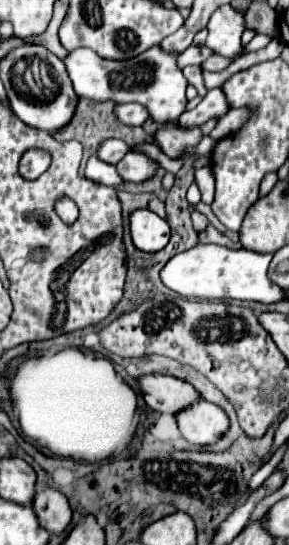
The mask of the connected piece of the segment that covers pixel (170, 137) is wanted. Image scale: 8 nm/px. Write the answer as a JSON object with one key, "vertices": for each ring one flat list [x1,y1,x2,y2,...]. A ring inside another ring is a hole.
{"vertices":[[164,125,162,129,158,129,158,133,154,135,154,139,160,143,160,147,164,149,164,153,168,157,178,157,178,153,184,147,196,145,202,139,202,133,198,127,178,127,178,125]]}

